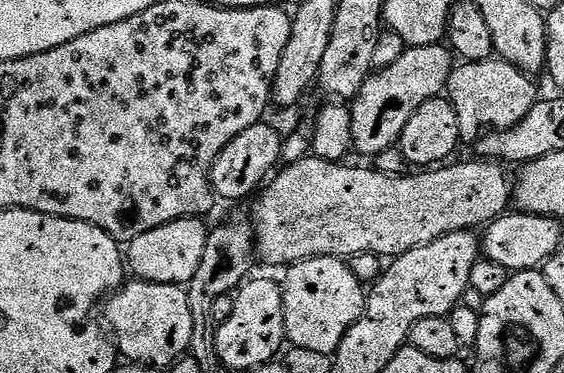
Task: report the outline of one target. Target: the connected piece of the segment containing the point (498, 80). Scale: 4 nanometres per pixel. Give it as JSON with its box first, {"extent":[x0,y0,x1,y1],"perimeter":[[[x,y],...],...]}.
{"extent":[446,59,538,143],"perimeter":[[[493,59],[457,64],[448,80],[446,96],[458,115],[461,142],[475,143],[485,131],[509,129],[522,123],[538,100],[536,85],[532,81],[535,80],[529,74],[508,61]]]}

